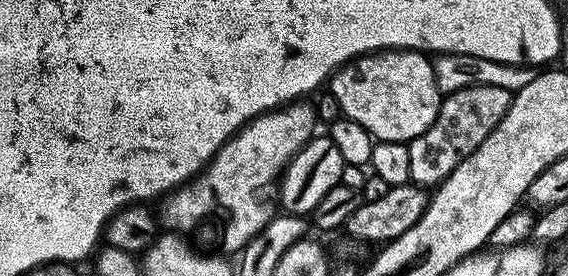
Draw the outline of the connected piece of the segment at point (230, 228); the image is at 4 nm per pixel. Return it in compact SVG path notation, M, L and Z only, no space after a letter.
M295 101L253 119L214 154L192 185L175 190L169 196L170 208L166 211L167 217L178 226L175 228L182 233L189 232L189 227L196 226L219 207L226 218L222 243L234 253L241 252L253 235L263 231L276 215L276 207L274 211L273 205L266 203L265 187L281 176L294 154L315 134L314 111L304 104Z

